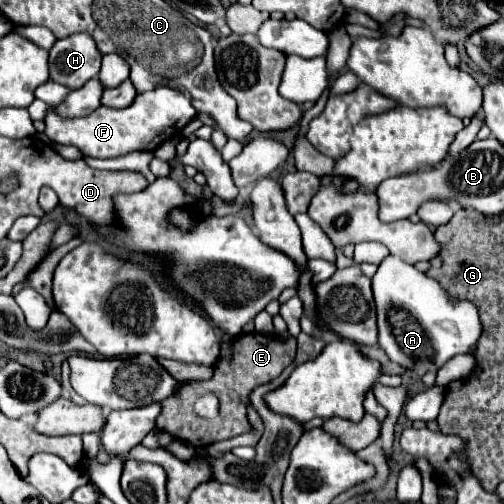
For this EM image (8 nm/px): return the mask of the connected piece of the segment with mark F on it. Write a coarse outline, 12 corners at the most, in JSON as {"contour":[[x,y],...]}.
{"contour":[[47,81],[45,135],[99,159],[155,151],[197,115],[179,89],[139,93],[87,117],[55,109],[71,91]]}

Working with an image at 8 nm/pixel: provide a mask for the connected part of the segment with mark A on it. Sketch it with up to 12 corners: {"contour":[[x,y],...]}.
{"contour":[[389,255],[373,277],[379,347],[423,377],[481,337],[475,303]]}

